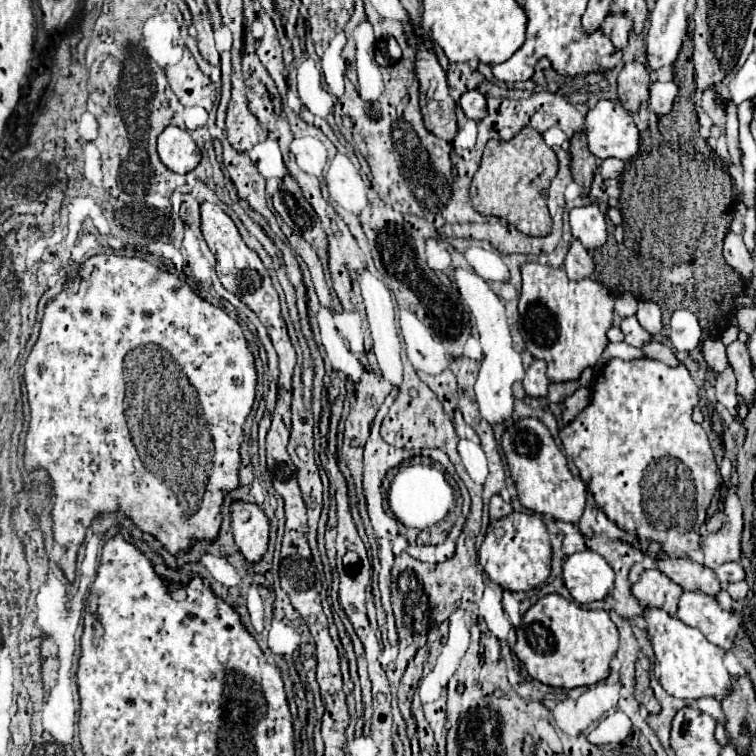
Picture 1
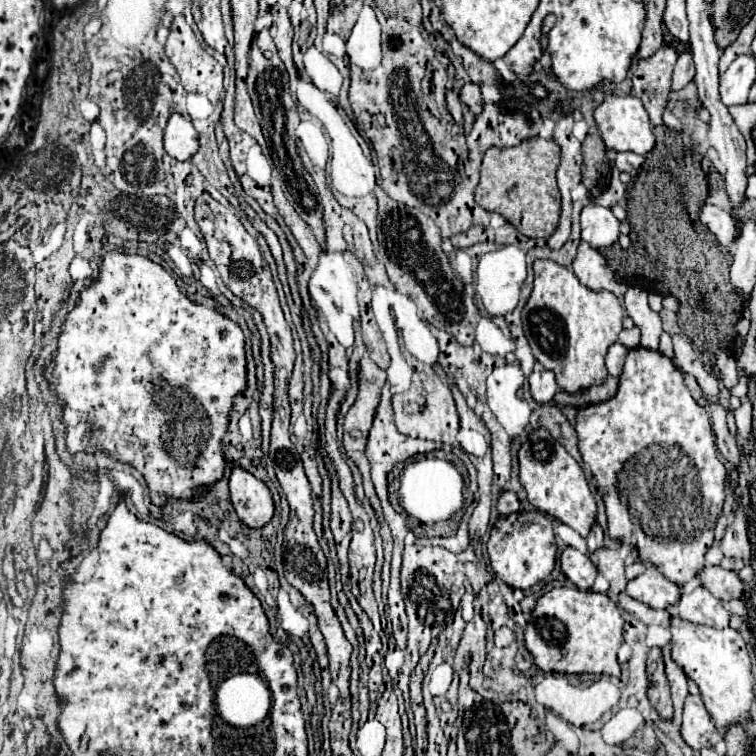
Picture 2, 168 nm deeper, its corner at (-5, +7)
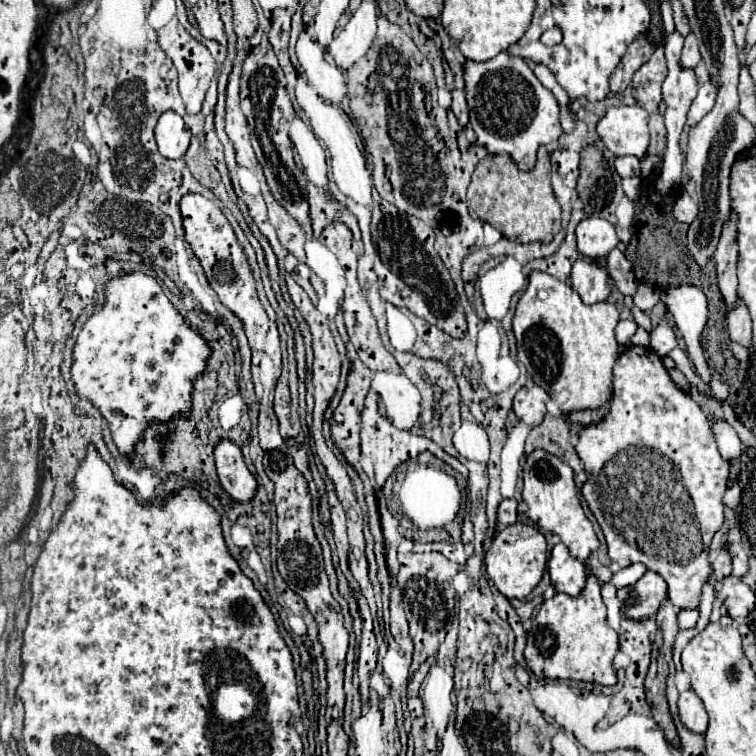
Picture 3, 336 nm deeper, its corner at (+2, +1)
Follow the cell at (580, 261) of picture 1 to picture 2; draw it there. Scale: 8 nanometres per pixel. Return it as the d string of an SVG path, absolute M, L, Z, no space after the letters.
M587 242L579 244L577 256L573 260L573 270L579 282L589 290L595 292L607 290L613 292L615 296L623 296L627 292L627 286L619 282L619 276L609 268L607 260L597 250L593 250Z

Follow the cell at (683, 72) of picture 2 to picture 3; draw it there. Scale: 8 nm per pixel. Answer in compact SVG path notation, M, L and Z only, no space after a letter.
M690 32L690 34L686 36L686 42L684 42L684 48L682 48L680 66L684 66L684 68L696 68L698 62L700 62L698 42L696 42L696 36Z

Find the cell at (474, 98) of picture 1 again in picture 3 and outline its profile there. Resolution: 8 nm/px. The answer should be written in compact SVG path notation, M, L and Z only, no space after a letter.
M454 90L452 92L452 106L450 108L458 116L458 120L462 120L462 124L464 124L466 116L468 116L468 106L466 106L466 94L464 94L464 90Z

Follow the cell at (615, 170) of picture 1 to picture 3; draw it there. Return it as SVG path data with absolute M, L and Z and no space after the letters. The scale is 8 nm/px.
M620 156L614 162L616 172L624 178L624 176L640 176L640 160L634 156Z

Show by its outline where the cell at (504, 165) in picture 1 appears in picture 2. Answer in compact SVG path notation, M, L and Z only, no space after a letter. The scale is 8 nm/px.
M531 138L513 148L489 148L481 164L481 180L475 202L487 212L499 212L527 238L547 238L555 232L561 214L561 194L555 172L559 166L559 146L553 140Z

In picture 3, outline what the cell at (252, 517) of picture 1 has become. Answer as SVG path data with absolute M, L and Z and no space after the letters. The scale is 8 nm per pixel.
M222 440L216 446L214 456L222 488L232 496L234 502L250 502L256 496L258 482L246 468L240 448L230 440Z

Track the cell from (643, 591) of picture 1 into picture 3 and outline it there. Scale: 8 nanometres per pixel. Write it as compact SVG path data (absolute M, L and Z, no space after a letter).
M646 572L634 586L624 588L624 614L632 620L642 620L658 612L660 604L668 598L666 582L656 572Z

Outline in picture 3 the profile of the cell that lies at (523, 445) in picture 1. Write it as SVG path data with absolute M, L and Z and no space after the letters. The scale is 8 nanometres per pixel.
M534 450L524 460L522 478L524 478L522 498L528 504L526 516L536 526L556 534L560 542L568 546L570 554L578 560L586 560L592 552L598 550L598 538L596 538L594 526L582 510L578 490L574 484L574 474L566 462L560 462L560 458L556 458L554 454L548 454L546 450Z

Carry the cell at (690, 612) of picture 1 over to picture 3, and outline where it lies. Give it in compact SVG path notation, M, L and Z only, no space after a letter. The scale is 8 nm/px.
M680 610L678 612L678 626L680 630L694 628L698 622L698 610Z

